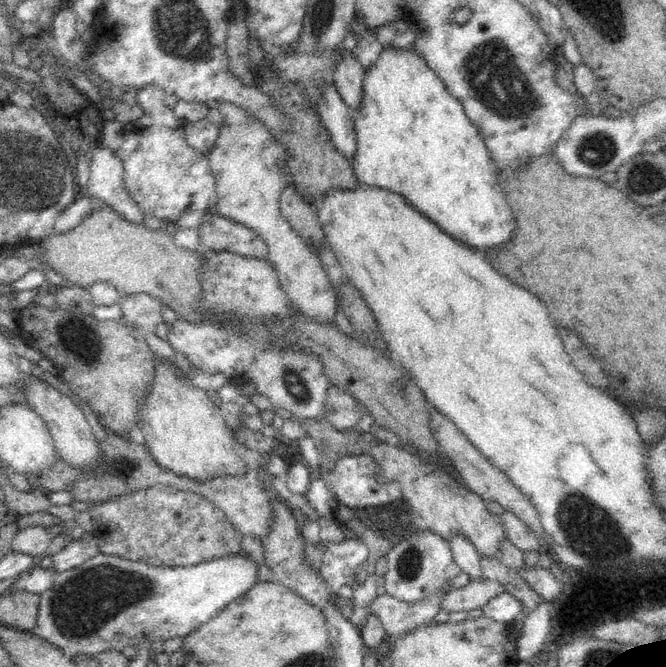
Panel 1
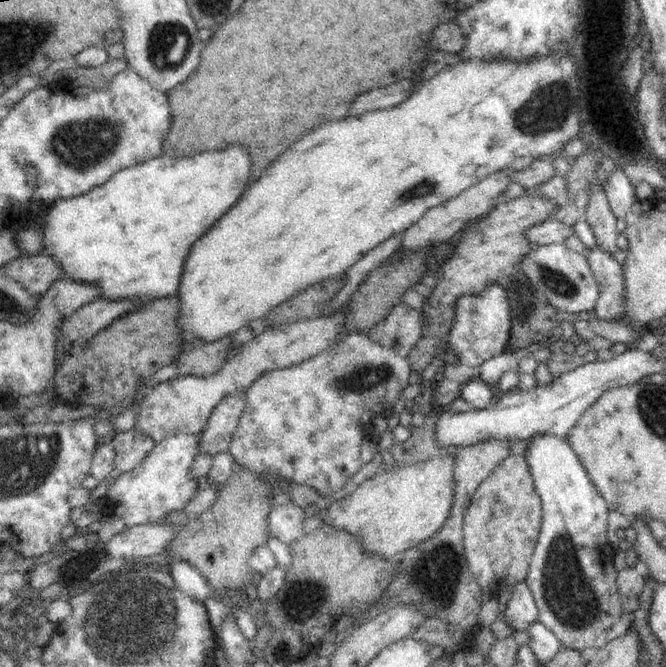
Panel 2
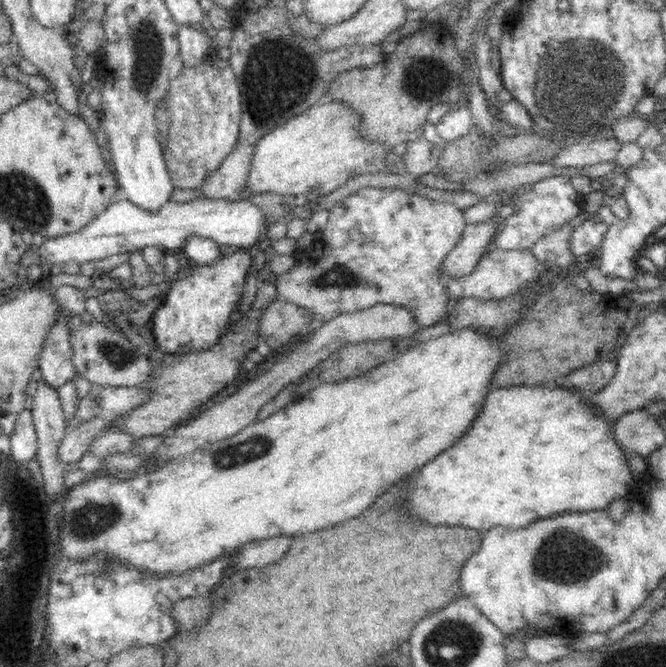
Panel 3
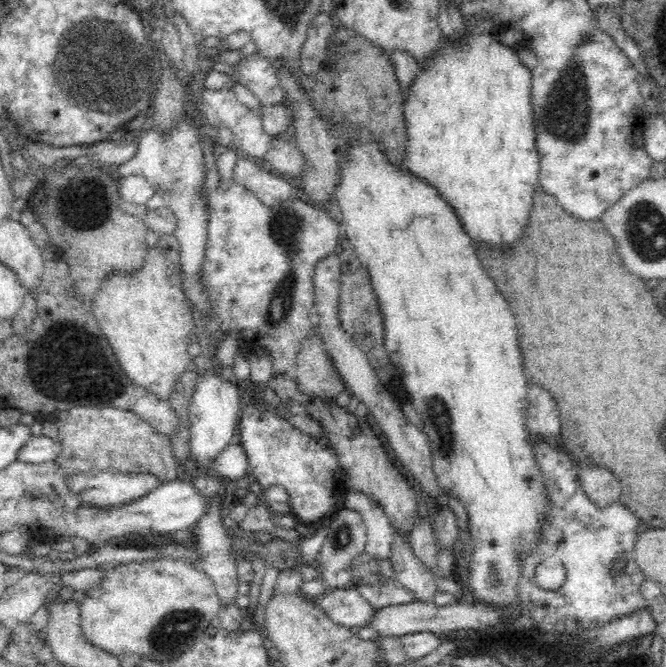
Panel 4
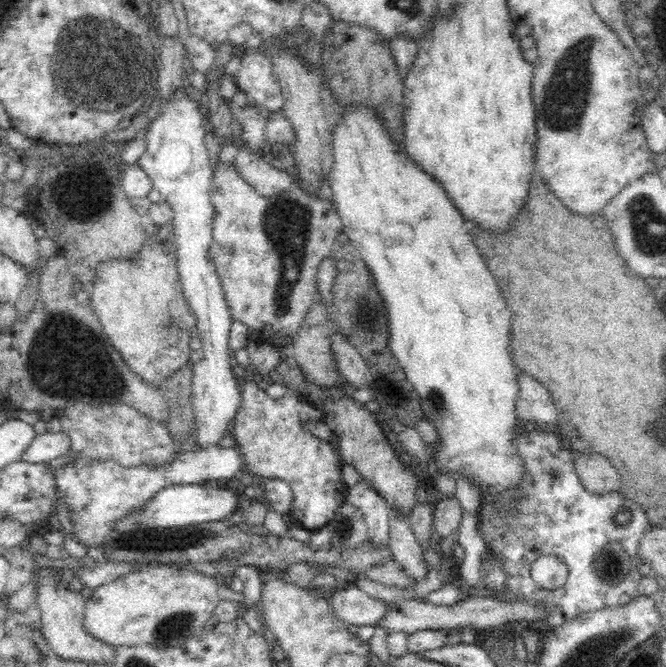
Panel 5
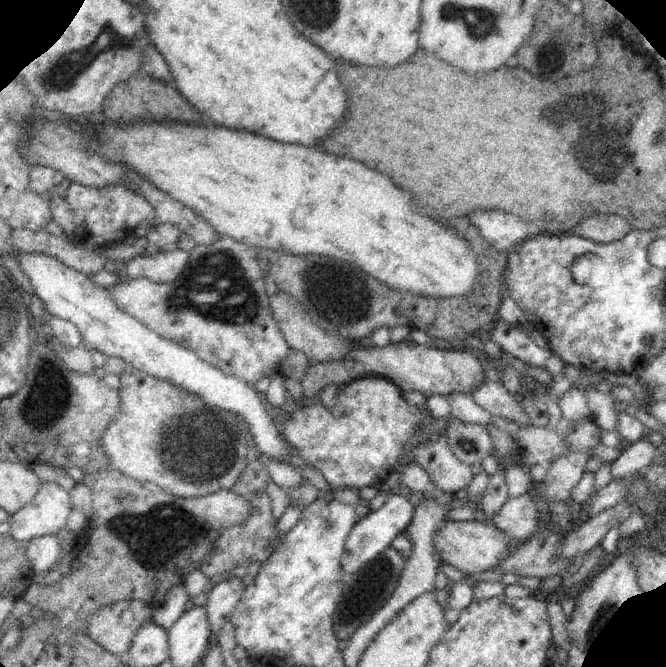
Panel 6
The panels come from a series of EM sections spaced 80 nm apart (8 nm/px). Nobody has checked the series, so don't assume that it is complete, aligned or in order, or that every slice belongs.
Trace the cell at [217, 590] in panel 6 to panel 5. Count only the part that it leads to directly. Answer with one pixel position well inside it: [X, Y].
[47, 447]

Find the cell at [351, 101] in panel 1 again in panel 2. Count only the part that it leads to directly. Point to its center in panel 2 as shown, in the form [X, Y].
[15, 361]

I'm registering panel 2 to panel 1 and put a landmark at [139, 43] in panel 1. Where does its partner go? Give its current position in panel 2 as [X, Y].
[26, 502]

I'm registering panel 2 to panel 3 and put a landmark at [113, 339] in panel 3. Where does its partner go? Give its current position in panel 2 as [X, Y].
[550, 293]

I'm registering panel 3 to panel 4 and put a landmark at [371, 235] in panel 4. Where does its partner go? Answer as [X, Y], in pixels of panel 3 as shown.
[433, 360]

